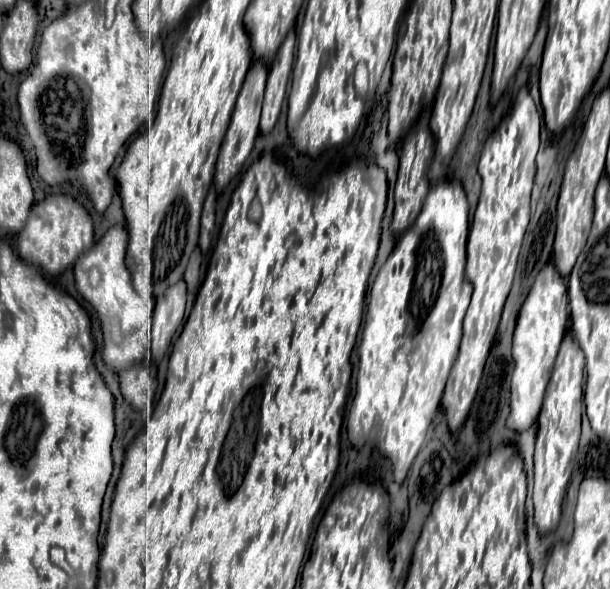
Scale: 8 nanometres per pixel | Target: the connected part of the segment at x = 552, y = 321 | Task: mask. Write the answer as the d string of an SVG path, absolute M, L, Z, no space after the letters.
M546 263L534 279L534 285L518 313L514 341L512 341L512 359L514 359L514 373L510 383L510 417L508 427L514 431L524 431L532 427L538 419L544 389L548 385L552 363L556 359L556 351L560 347L560 339L564 337L566 323L568 323L568 289L562 275L556 271L554 263Z

